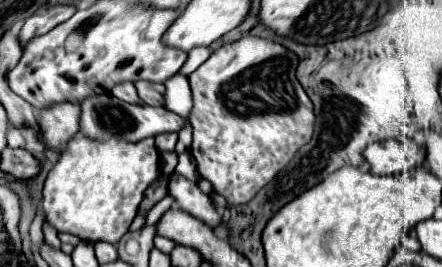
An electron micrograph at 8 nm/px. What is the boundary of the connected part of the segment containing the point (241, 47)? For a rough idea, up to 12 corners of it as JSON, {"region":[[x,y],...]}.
{"region":[[260,37],[188,77],[190,155],[248,203],[312,139],[298,57]]}

